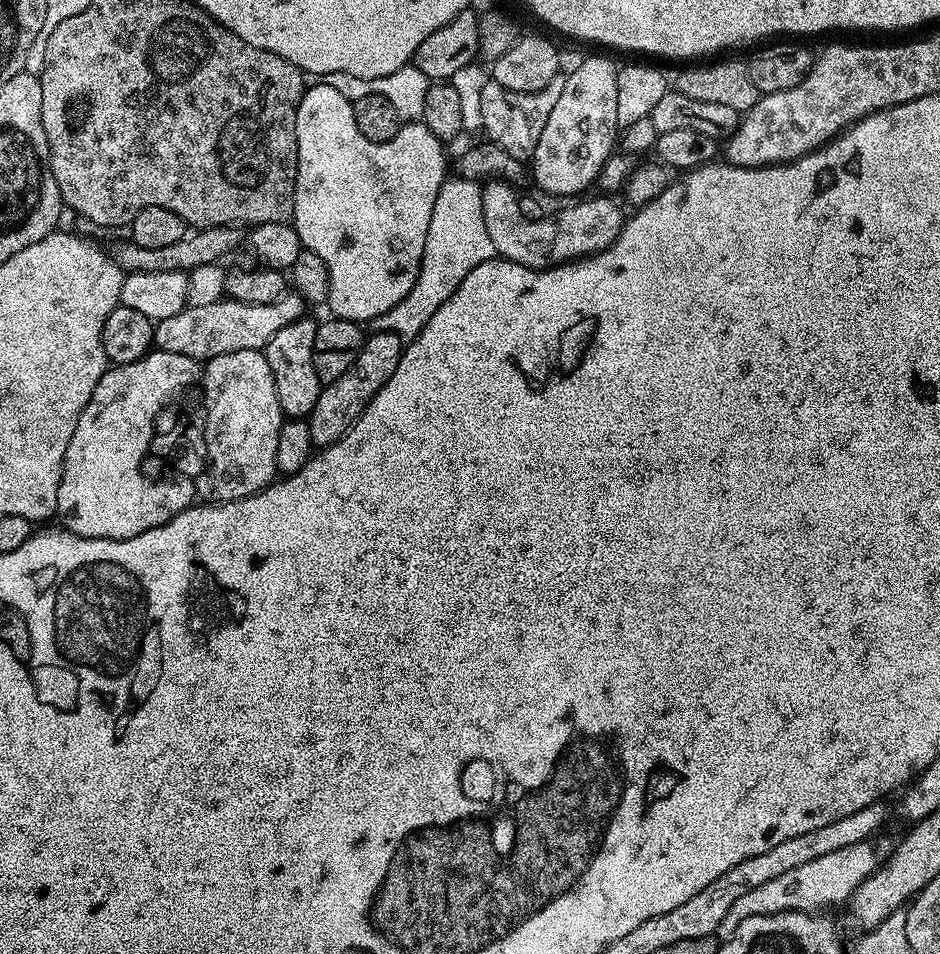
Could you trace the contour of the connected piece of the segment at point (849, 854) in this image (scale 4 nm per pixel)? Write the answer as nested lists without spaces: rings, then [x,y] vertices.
[[[871,843],[846,846],[842,850],[833,850],[830,854],[822,854],[822,858],[814,858],[814,862],[806,862],[803,866],[794,866],[794,870],[786,870],[786,874],[778,874],[778,878],[770,878],[762,886],[754,886],[754,890],[746,890],[742,898],[738,898],[718,926],[715,935],[727,938],[734,930],[738,930],[738,922],[742,918],[750,918],[754,914],[774,914],[775,912],[806,911],[815,913],[823,904],[840,904],[849,899],[856,887],[867,876],[872,875],[878,867],[876,852]]]

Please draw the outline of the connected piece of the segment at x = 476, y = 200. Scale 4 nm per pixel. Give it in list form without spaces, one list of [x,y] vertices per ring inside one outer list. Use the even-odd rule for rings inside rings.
[[[448,178],[444,185],[438,190],[438,198],[434,198],[434,214],[430,214],[430,230],[426,234],[426,246],[420,259],[420,273],[406,298],[398,306],[391,308],[386,314],[377,316],[374,321],[374,328],[377,332],[393,332],[398,334],[401,340],[407,342],[414,340],[416,335],[430,322],[434,310],[442,306],[458,290],[458,286],[482,262],[493,259],[496,256],[494,242],[490,242],[490,234],[486,234],[486,222],[484,221],[484,207],[482,198],[484,197],[481,185],[475,180],[462,180],[459,178]]]

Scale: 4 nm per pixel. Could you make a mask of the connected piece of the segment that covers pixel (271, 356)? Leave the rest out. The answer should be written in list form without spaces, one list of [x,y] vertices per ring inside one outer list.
[[[301,318],[290,322],[290,326],[282,326],[274,338],[264,349],[264,357],[270,362],[270,370],[274,374],[274,390],[278,390],[280,409],[288,418],[307,418],[314,410],[314,402],[318,402],[321,382],[318,370],[314,370],[314,334],[317,321]]]

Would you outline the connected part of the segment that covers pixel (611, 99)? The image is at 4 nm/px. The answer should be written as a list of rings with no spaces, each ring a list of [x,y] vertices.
[[[588,56],[566,75],[566,86],[554,111],[546,121],[538,146],[530,161],[530,176],[536,179],[541,193],[576,198],[600,179],[608,157],[618,144],[618,74],[617,65],[604,56]]]

